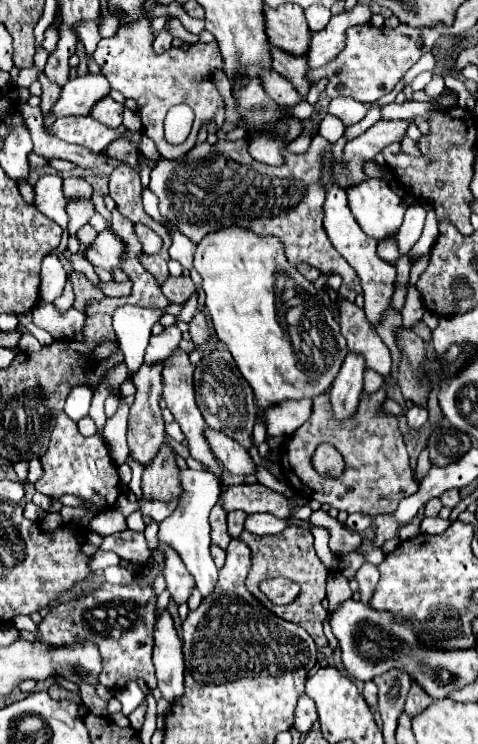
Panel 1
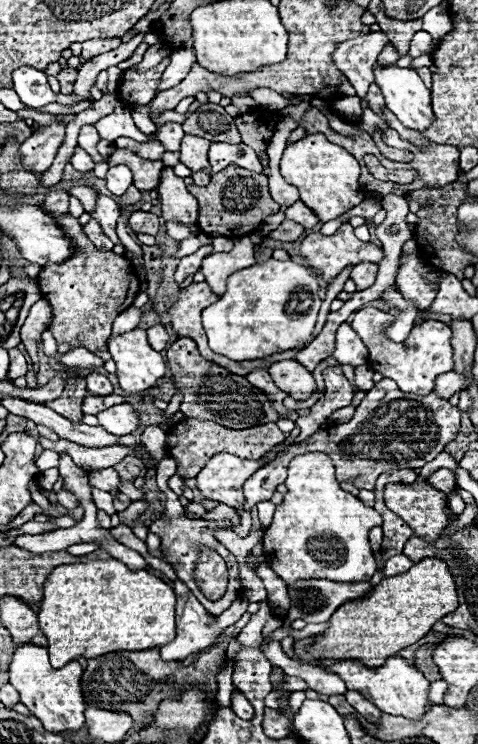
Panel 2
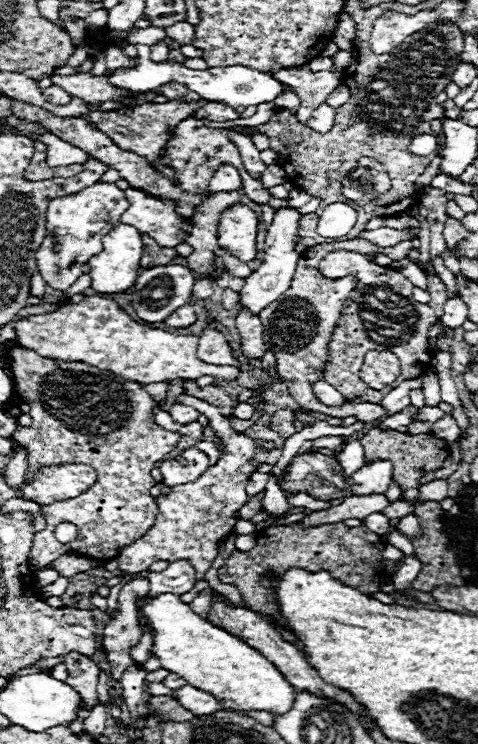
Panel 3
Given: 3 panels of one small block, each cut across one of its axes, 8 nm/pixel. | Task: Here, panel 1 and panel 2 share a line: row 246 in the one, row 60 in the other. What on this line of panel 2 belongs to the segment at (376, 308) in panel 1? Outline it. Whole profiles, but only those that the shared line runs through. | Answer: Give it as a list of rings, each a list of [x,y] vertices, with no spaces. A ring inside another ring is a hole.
[[[370,32],[354,40],[338,44],[334,52],[334,64],[344,72],[344,76],[356,88],[356,96],[366,98],[372,80],[372,68],[376,68],[376,58],[388,44],[384,32]]]

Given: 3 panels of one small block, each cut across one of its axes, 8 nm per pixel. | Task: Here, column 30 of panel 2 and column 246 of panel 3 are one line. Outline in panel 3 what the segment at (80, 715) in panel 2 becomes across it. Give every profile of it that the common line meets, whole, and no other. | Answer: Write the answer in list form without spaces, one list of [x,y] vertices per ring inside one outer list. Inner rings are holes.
[[[160,594],[150,598],[148,606],[144,606],[144,614],[150,618],[152,628],[156,630],[154,654],[160,658],[162,668],[176,672],[190,686],[210,692],[224,702],[226,710],[266,710],[274,716],[292,708],[296,690],[272,662],[224,628],[202,620],[190,610],[188,604],[180,602],[176,594]]]

